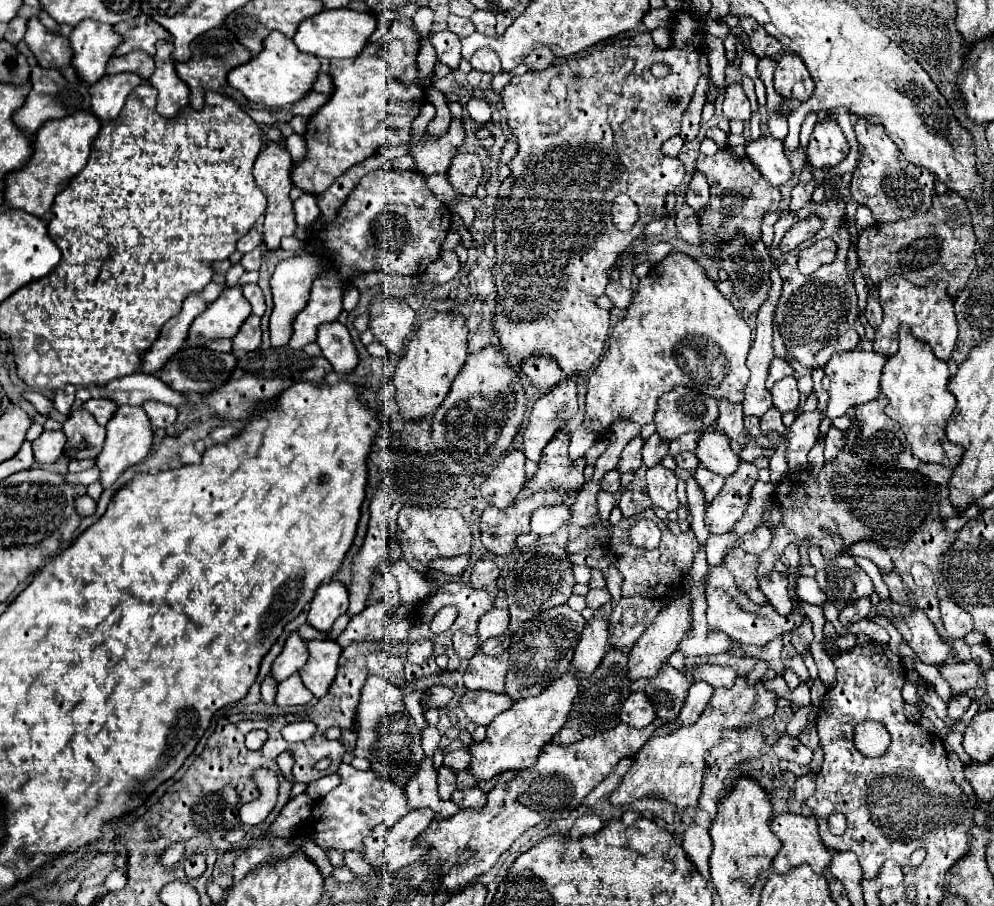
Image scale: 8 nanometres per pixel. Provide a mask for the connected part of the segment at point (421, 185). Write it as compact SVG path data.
M377 170L363 176L359 182L359 192L349 194L333 222L309 228L315 254L321 256L321 260L325 260L329 266L325 274L319 274L313 280L311 298L293 322L289 346L301 350L305 344L315 342L315 330L321 324L337 320L343 309L343 286L358 274L355 272L419 275L437 260L449 230L451 212L425 186L425 176L421 172Z

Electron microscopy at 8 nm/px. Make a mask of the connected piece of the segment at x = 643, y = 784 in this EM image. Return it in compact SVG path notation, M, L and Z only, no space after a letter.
M737 676L733 688L717 688L707 708L701 712L699 722L695 722L693 726L683 726L667 736L653 736L637 752L635 764L621 778L619 786L609 794L609 802L613 806L623 806L623 796L629 796L631 800L657 796L677 808L697 808L697 800L703 790L703 772L711 766L707 762L709 748L721 740L723 730L739 730L751 724L759 724L765 718L771 718L777 708L775 702L775 692L767 692L767 688L763 688L763 680L755 686L749 686L743 676Z

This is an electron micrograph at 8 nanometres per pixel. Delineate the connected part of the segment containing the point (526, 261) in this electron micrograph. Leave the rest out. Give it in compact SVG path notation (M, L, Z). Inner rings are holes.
M679 10L672 21L672 44L667 50L659 50L653 40L651 34L635 34L633 38L623 38L623 40L613 40L609 42L605 48L591 52L585 58L571 58L565 62L557 62L547 70L541 72L525 72L521 76L513 76L511 84L507 84L501 92L503 96L503 106L509 114L509 128L511 132L517 136L519 142L519 152L511 162L511 170L513 176L503 180L501 188L499 188L499 198L497 198L497 218L495 218L495 286L497 286L497 308L495 308L495 328L497 328L497 346L501 346L501 350L513 360L513 362L521 362L527 356L535 356L535 354L543 354L543 356L555 356L555 360L559 362L563 374L567 376L579 376L589 372L597 360L601 358L603 350L605 350L605 340L611 332L611 324L609 324L609 312L601 310L595 300L597 296L601 296L605 292L605 286L609 282L605 270L609 266L615 264L615 260L619 258L619 254L643 232L645 222L653 220L653 218L667 218L665 214L665 196L673 190L677 190L683 184L683 164L679 158L667 158L661 154L661 144L673 136L677 136L681 132L681 116L687 110L691 98L693 98L693 90L697 80L701 78L699 72L699 56L701 56L701 38L703 38L703 26L699 20L693 20L689 16L689 12ZM653 62L663 62L669 66L669 72L665 78L653 78L651 74L651 64ZM671 96L679 96L679 104L677 106L669 106L669 98ZM617 194L627 194L631 196L631 200L637 204L639 208L639 222L633 224L631 232L619 232L613 224L611 224L611 214L609 214L609 204Z

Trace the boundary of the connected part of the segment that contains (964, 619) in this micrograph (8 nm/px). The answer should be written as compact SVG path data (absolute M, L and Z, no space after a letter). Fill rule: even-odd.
M949 598L941 600L941 618L947 630L947 636L951 640L955 638L963 638L967 632L973 630L973 620L971 614L965 612L963 608L959 608L955 602L951 602Z

